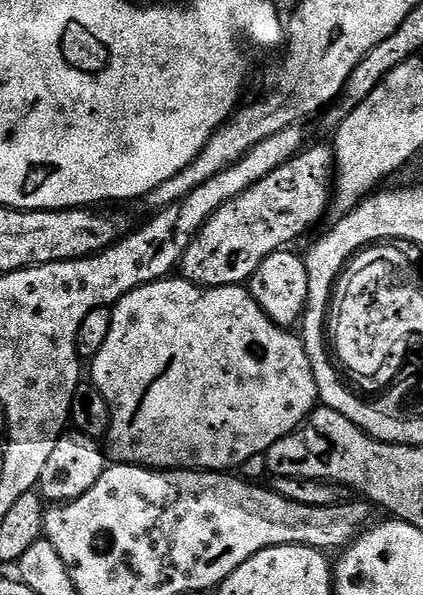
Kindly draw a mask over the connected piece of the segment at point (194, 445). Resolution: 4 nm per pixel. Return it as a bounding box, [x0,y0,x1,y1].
[91,279,319,471]

